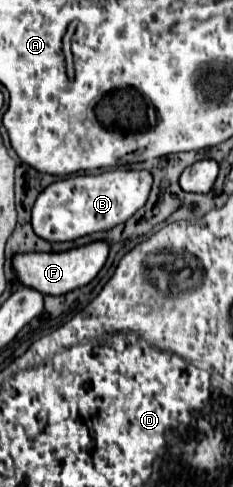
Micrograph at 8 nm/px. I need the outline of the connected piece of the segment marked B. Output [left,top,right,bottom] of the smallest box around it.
[33,169,153,241]

